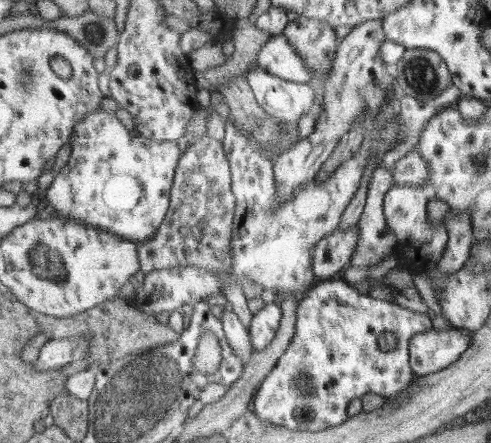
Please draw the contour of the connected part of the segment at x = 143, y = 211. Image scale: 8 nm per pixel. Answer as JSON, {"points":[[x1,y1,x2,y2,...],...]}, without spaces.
{"points":[[198,106,183,137,177,140,151,141,127,130,119,116,115,116,115,111,105,111,101,107,91,112,73,128,73,135,69,140,69,160,48,187,46,200,53,207,52,215,101,231,110,231,125,240,138,243,153,240,171,207,172,186,177,168,180,167,181,156,187,152,193,140,205,138,209,134,207,124,209,112,207,108]]}

